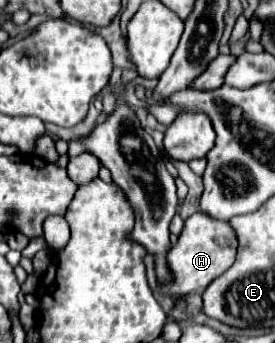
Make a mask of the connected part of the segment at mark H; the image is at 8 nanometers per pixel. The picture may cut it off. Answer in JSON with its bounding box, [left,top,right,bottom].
[159,210,237,298]

